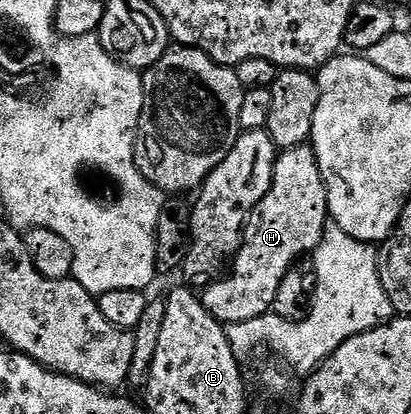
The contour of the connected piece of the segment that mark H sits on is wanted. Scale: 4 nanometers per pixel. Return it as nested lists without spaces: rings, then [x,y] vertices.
[[[305,143],[279,151],[272,186],[246,221],[242,245],[233,257],[228,275],[215,280],[201,293],[203,305],[212,318],[229,326],[267,315],[274,307],[280,282],[297,265],[294,263],[305,252],[310,254],[317,249],[329,214],[324,178],[313,147]]]

